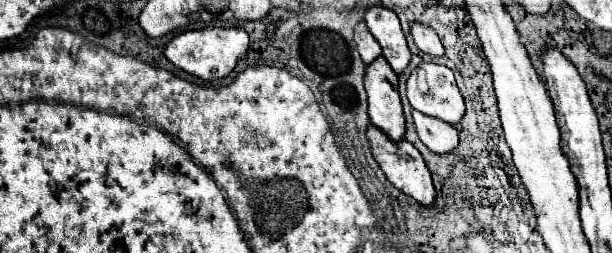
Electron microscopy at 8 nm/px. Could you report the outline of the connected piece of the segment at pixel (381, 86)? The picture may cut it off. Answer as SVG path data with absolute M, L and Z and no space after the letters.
M384 57L366 65L364 87L368 93L370 121L380 127L392 141L404 139L404 115L398 97L398 75Z

